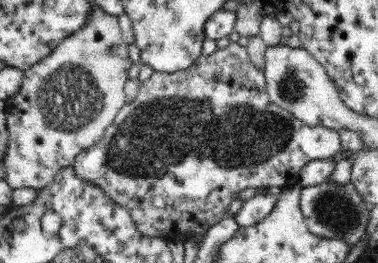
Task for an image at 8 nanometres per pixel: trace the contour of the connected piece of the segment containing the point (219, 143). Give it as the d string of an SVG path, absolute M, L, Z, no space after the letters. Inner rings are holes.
M230 43L227 47L217 49L213 54L201 56L189 67L182 71L166 72L153 71L152 75L141 82L138 86L138 93L131 101L126 104L116 114L113 124L106 128L105 134L93 146L80 152L73 161L73 172L86 180L89 184L99 186L101 191L109 199L123 206L134 221L137 231L141 235L149 237L161 237L165 235L165 240L175 240L193 238L197 246L203 242L203 236L207 230L212 228L217 222L225 218L227 210L233 201L235 194L247 189L260 187L280 187L285 188L290 184L298 184L299 175L303 167L311 160L323 160L333 157L340 151L341 141L339 133L336 130L325 128L324 126L309 126L300 120L297 120L288 110L277 106L271 102L266 89L266 78L264 71L256 68L251 62L247 49L238 43Z

